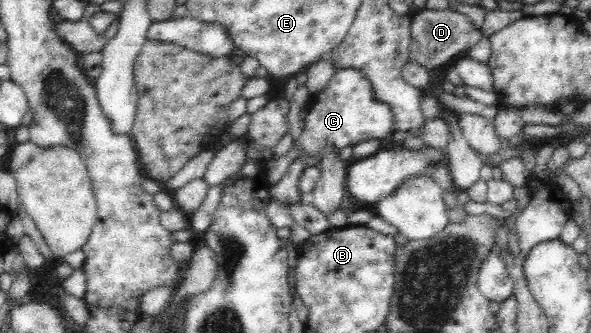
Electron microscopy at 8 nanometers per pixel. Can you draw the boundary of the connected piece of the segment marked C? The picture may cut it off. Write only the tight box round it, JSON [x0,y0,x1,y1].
[269,68,394,204]

